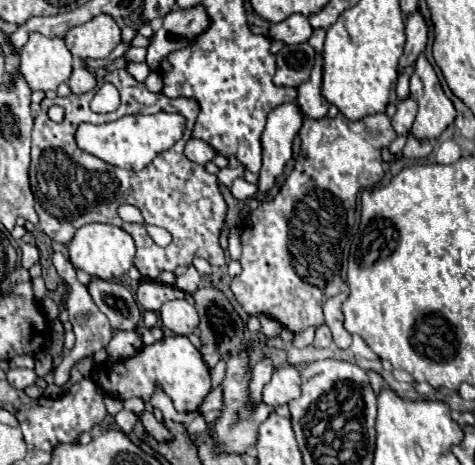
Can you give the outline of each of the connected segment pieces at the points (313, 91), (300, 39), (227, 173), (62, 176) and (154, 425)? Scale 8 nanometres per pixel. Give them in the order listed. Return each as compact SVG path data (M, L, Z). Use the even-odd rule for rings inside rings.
M318 53L312 75L298 87L298 105L306 117L326 117L330 103L322 95L322 53Z
M294 13L290 17L286 17L284 21L280 23L272 23L270 25L270 33L268 37L272 41L276 39L282 39L284 43L306 43L312 35L312 27L308 23L308 17L306 15L300 15L300 13Z
M239 164L236 168L232 167L224 167L224 169L220 169L220 173L218 173L218 179L226 185L226 187L232 187L232 181L236 179L236 177L240 177L245 172L245 167Z
M126 69L106 73L102 83L112 83L118 89L122 99L120 107L112 113L102 115L90 109L90 101L94 93L98 91L98 87L82 95L70 93L68 97L42 101L42 111L36 115L34 129L32 129L32 163L30 163L30 185L36 197L36 213L40 217L40 227L50 239L68 245L74 233L82 225L88 225L88 223L116 225L124 229L128 235L132 235L136 243L134 267L144 277L150 277L150 279L156 279L162 271L174 271L178 265L188 267L192 265L194 257L202 257L210 265L222 267L226 263L226 255L224 255L224 249L220 247L220 233L224 227L228 205L218 189L216 175L208 173L204 165L192 163L184 155L184 145L192 137L192 127L200 113L198 103L184 97L170 99L162 93L150 93L144 87L144 83L138 83ZM52 105L58 105L64 109L62 123L54 123L48 117L48 109ZM160 111L184 115L188 119L186 133L174 147L160 153L142 171L112 167L104 163L102 159L96 159L94 155L88 155L86 151L80 151L80 147L76 147L74 135L80 123L100 125L106 121L116 121L124 115L134 115L134 113L148 115L148 113L160 113ZM122 203L138 207L144 223L122 221L118 215L118 207ZM146 225L164 227L172 235L172 243L168 247L158 247L148 235Z
M144 409L144 411L138 415L138 419L142 421L144 429L146 429L154 439L158 439L158 441L168 441L168 439L172 439L172 435L168 433L168 429L166 429L160 421L156 421L156 417L154 417L150 411Z

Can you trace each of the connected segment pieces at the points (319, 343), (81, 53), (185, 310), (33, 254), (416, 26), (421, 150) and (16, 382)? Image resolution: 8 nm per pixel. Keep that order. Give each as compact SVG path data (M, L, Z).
M320 325L316 331L316 339L314 339L314 347L328 347L332 343L332 333L326 325Z
M98 15L84 25L72 27L66 35L66 47L80 59L106 59L120 43L120 27L110 15Z
M174 299L162 305L160 321L176 335L190 335L198 327L198 313L190 299Z
M22 243L20 247L22 247L22 267L30 269L34 263L38 263L38 249L28 243Z
M416 9L412 15L406 17L406 47L400 59L400 69L416 61L420 51L426 47L426 41L428 41L428 25L422 13Z
M410 133L402 155L408 157L408 159L420 159L420 157L426 157L430 151L432 151L430 141L418 141L418 139L414 139L414 135Z
M10 369L8 371L8 383L16 389L26 389L28 385L34 385L38 379L38 375L34 373L34 369Z

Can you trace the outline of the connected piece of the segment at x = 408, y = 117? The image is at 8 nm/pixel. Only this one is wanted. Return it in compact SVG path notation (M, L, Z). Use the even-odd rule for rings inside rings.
M406 97L404 101L396 103L396 115L392 117L392 125L398 135L408 135L412 123L414 123L414 117L416 117L416 109L418 109L418 105L412 97Z

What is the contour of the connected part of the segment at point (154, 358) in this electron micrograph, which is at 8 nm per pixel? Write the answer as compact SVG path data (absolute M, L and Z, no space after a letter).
M166 335L162 341L158 341L154 345L142 347L134 357L116 363L116 377L114 377L112 367L114 365L110 365L110 363L98 365L96 383L108 395L112 395L112 397L116 397L120 401L124 401L128 397L140 397L144 401L150 401L150 397L154 393L154 385L160 383L162 389L174 401L174 407L178 411L182 411L182 413L190 413L190 411L198 411L200 403L204 401L204 397L212 389L208 365L204 363L200 351L190 343L188 337Z

